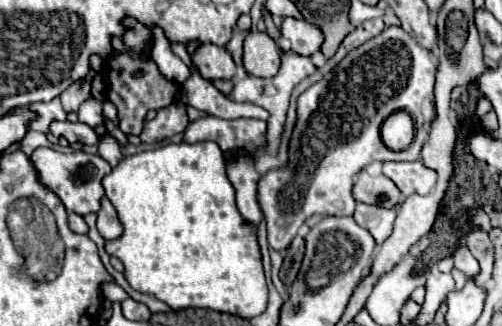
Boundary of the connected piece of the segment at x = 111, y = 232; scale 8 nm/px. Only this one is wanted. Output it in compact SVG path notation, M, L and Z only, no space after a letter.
M108 198L100 200L100 210L98 210L98 222L96 224L98 224L98 232L102 234L104 240L112 240L112 238L118 238L122 234L120 220L116 218L116 210L108 202Z

